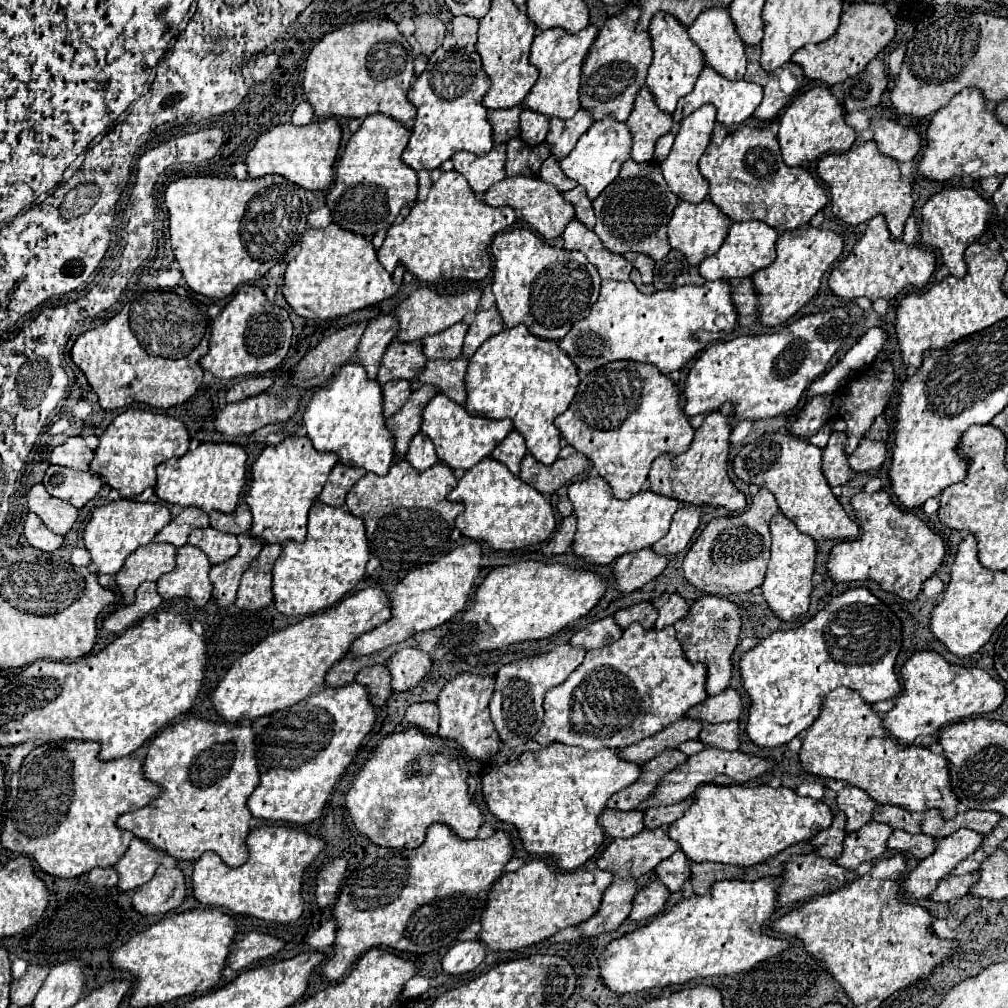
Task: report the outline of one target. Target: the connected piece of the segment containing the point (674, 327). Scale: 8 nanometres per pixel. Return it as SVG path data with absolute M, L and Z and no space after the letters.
M609 279L601 283L601 295L591 307L591 315L575 323L561 339L561 347L571 355L579 373L593 371L615 359L635 359L653 363L667 375L701 353L707 345L733 333L737 319L739 315L727 279L709 281L705 285L683 285L653 295L641 293L631 279Z

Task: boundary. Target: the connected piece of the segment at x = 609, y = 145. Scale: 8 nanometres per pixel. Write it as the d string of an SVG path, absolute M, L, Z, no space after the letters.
M611 113L601 121L593 123L587 133L583 133L575 145L575 149L561 161L561 169L567 177L575 179L587 189L589 199L595 199L621 171L623 163L631 157L631 129L625 121L617 121Z

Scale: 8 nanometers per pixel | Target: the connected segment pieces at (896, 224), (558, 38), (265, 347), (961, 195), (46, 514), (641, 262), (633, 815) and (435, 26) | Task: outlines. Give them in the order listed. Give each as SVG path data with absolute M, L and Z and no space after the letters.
M873 139L855 145L845 153L821 157L817 163L817 173L829 185L831 209L839 219L849 225L859 225L881 213L887 219L891 235L901 237L905 221L913 209L913 183L907 179L903 181L899 163L883 155Z
M587 25L579 33L567 33L561 27L553 27L547 31L541 31L531 47L531 63L539 69L539 79L533 85L531 93L525 99L525 107L539 109L547 117L561 117L571 119L579 109L579 83L581 83L581 69L585 63L585 57L589 55L599 29L595 25Z
M241 285L231 303L213 321L209 353L201 357L201 367L219 379L261 375L283 361L291 345L291 331L293 325L285 309L273 305L259 287Z
M951 187L935 193L921 209L921 241L941 253L941 261L949 267L951 275L965 277L967 263L965 263L965 249L977 241L991 217L991 201L977 193L973 187Z
M41 483L31 487L31 491L27 493L27 503L29 511L37 513L41 521L57 535L67 535L79 515L77 507L73 507L65 499L51 497Z
M629 251L625 253L625 259L633 263L635 269L641 271L641 277L643 277L643 283L651 283L653 281L653 267L655 267L655 261L643 253L635 253L635 251Z
M607 809L607 811L603 811L601 823L603 823L603 827L607 827L609 837L631 837L645 829L643 811L639 811L639 809L633 809L633 811Z
M417 15L415 17L415 25L417 25L417 31L415 31L415 39L417 43L421 45L421 51L423 55L431 55L445 39L445 23L435 17L435 15Z

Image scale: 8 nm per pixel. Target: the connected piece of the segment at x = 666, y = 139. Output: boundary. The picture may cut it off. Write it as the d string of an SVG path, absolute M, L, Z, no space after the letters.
M667 133L657 141L657 147L655 147L655 161L657 163L667 159L667 155L671 151L671 145L673 145L673 139L675 139L675 133Z

